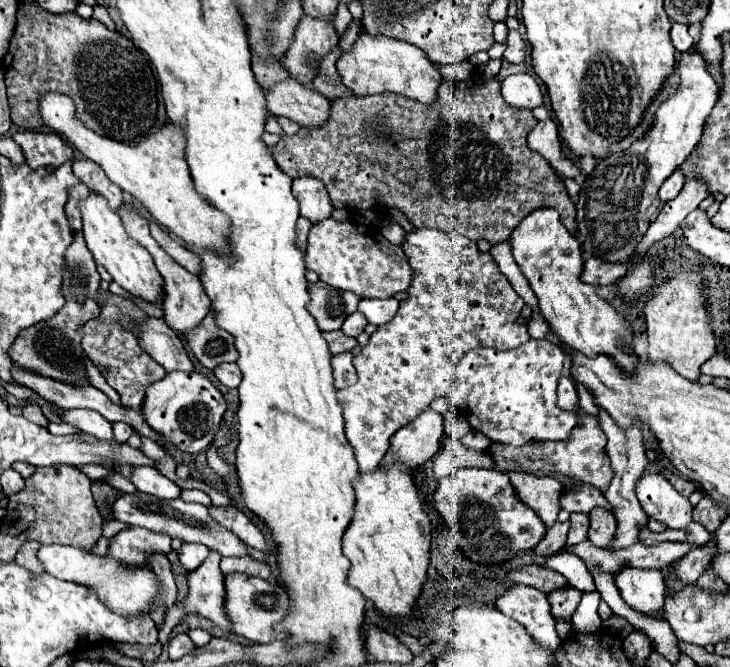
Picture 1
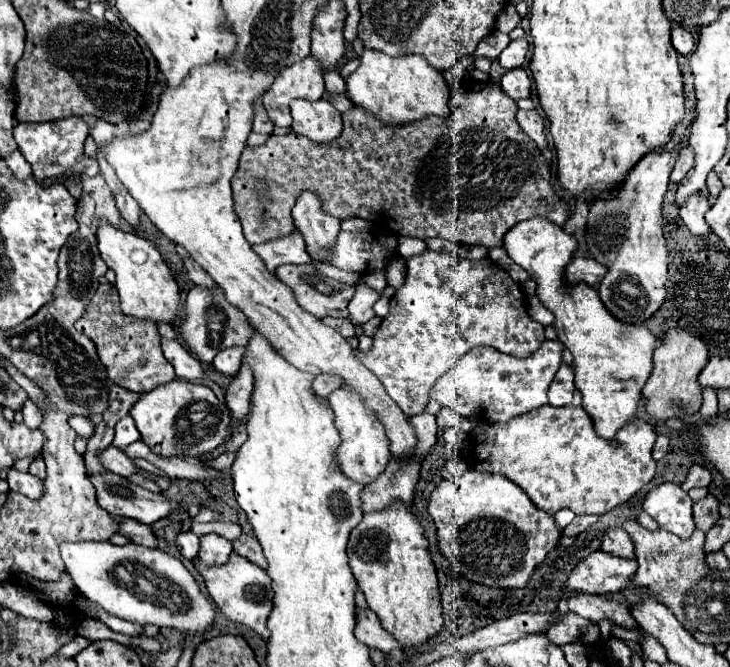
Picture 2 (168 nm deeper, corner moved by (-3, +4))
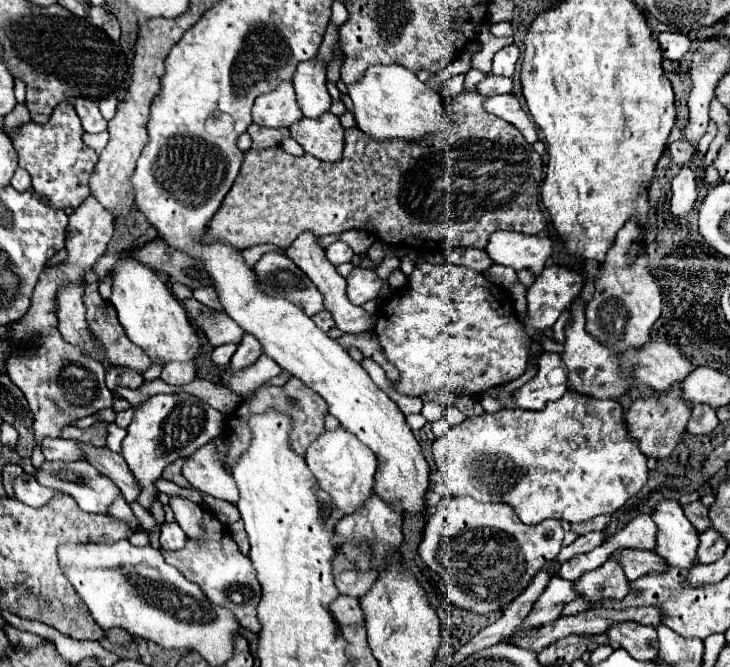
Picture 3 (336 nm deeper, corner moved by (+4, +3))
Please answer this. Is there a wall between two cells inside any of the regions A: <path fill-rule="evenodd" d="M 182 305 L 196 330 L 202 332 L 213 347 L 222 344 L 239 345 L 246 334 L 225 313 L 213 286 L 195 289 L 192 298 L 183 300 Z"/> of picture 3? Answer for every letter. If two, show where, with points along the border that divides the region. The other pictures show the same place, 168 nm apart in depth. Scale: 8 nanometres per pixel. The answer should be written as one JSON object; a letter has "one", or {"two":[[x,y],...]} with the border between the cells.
{"A":{"two":[[192,298],[194,297],[203,304],[224,313]]}}

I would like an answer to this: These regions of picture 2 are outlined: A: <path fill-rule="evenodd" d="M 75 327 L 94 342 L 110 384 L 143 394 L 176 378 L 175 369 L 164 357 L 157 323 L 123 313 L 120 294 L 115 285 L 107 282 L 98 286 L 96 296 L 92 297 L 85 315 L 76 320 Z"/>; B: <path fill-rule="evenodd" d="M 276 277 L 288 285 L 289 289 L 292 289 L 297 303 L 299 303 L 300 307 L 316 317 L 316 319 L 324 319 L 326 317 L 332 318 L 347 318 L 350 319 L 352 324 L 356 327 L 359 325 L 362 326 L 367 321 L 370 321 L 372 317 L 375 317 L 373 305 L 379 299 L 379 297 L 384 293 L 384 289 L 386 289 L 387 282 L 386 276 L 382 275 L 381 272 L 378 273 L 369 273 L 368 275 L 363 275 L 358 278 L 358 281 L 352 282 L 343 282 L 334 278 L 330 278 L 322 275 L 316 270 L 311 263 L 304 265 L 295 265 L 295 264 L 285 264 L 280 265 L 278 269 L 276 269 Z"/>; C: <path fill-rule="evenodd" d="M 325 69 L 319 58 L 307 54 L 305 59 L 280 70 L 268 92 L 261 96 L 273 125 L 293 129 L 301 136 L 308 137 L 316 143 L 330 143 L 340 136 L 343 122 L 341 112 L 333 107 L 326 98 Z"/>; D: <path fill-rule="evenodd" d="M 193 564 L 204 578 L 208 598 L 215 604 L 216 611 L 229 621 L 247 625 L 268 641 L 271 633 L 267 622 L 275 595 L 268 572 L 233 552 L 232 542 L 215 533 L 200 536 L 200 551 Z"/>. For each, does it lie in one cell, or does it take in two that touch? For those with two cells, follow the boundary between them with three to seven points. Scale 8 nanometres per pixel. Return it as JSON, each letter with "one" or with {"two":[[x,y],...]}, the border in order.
{"A":"one","B":{"two":[[380,295],[371,287],[361,285],[349,300],[347,317]]},"C":{"two":[[325,97],[315,100],[300,97],[294,98],[288,106],[292,117],[291,126]]},"D":{"two":[[232,551],[226,562],[216,566],[205,566],[197,557]]}}

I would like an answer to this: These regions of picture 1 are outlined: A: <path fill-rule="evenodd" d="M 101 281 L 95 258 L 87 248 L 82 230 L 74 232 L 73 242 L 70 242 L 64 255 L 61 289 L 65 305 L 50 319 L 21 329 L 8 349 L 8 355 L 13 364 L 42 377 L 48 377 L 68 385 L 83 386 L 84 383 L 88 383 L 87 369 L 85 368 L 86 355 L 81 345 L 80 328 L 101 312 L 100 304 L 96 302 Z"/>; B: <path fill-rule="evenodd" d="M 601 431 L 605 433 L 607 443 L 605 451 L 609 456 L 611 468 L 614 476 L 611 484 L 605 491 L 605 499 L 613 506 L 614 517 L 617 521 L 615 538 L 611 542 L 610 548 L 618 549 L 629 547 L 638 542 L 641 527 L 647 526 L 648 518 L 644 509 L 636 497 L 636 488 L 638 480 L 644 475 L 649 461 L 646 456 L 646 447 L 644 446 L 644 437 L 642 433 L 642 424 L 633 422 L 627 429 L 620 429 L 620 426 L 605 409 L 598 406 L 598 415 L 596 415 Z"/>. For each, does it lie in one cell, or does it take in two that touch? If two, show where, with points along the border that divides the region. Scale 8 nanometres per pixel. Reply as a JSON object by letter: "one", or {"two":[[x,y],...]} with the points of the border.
{"A":"one","B":"one"}

